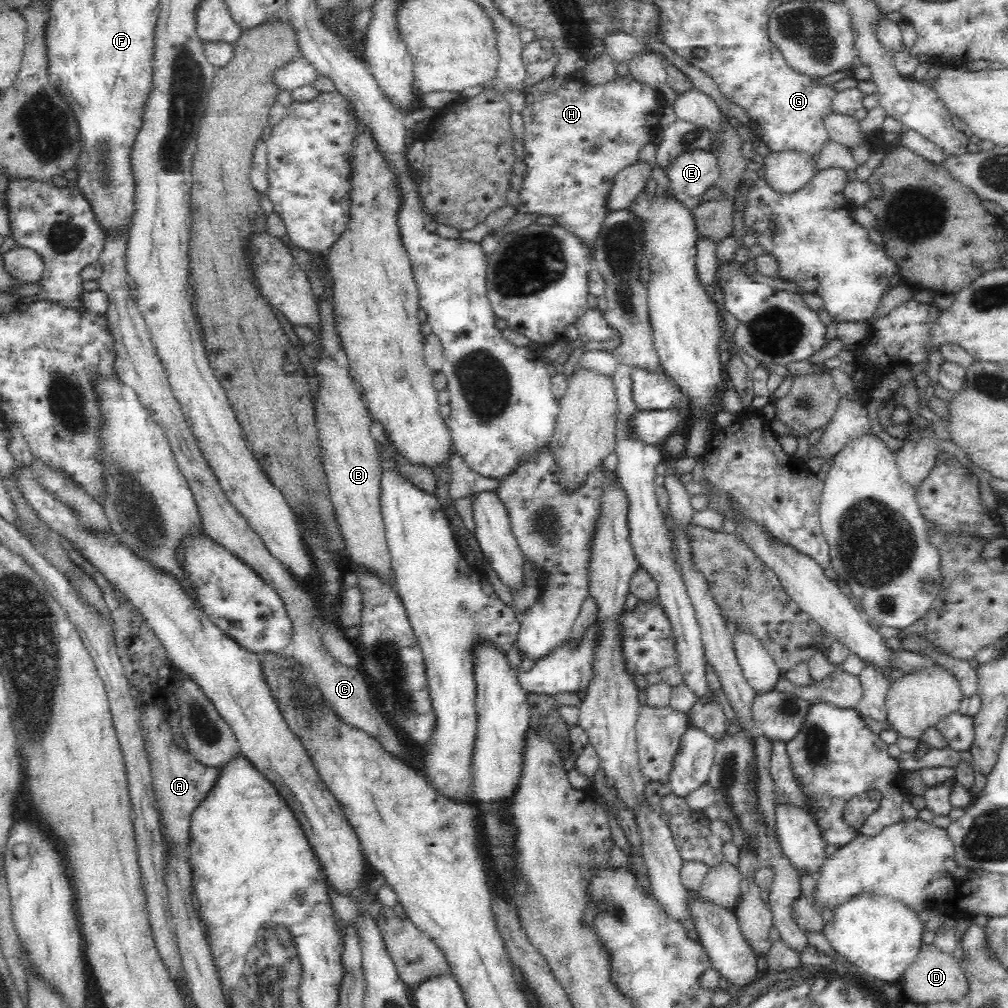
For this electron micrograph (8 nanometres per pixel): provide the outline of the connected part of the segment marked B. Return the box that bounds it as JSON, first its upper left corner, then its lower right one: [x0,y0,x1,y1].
[314,355,396,587]

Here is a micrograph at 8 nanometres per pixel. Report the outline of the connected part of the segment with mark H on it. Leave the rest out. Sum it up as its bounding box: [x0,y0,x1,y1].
[517,75,663,252]

